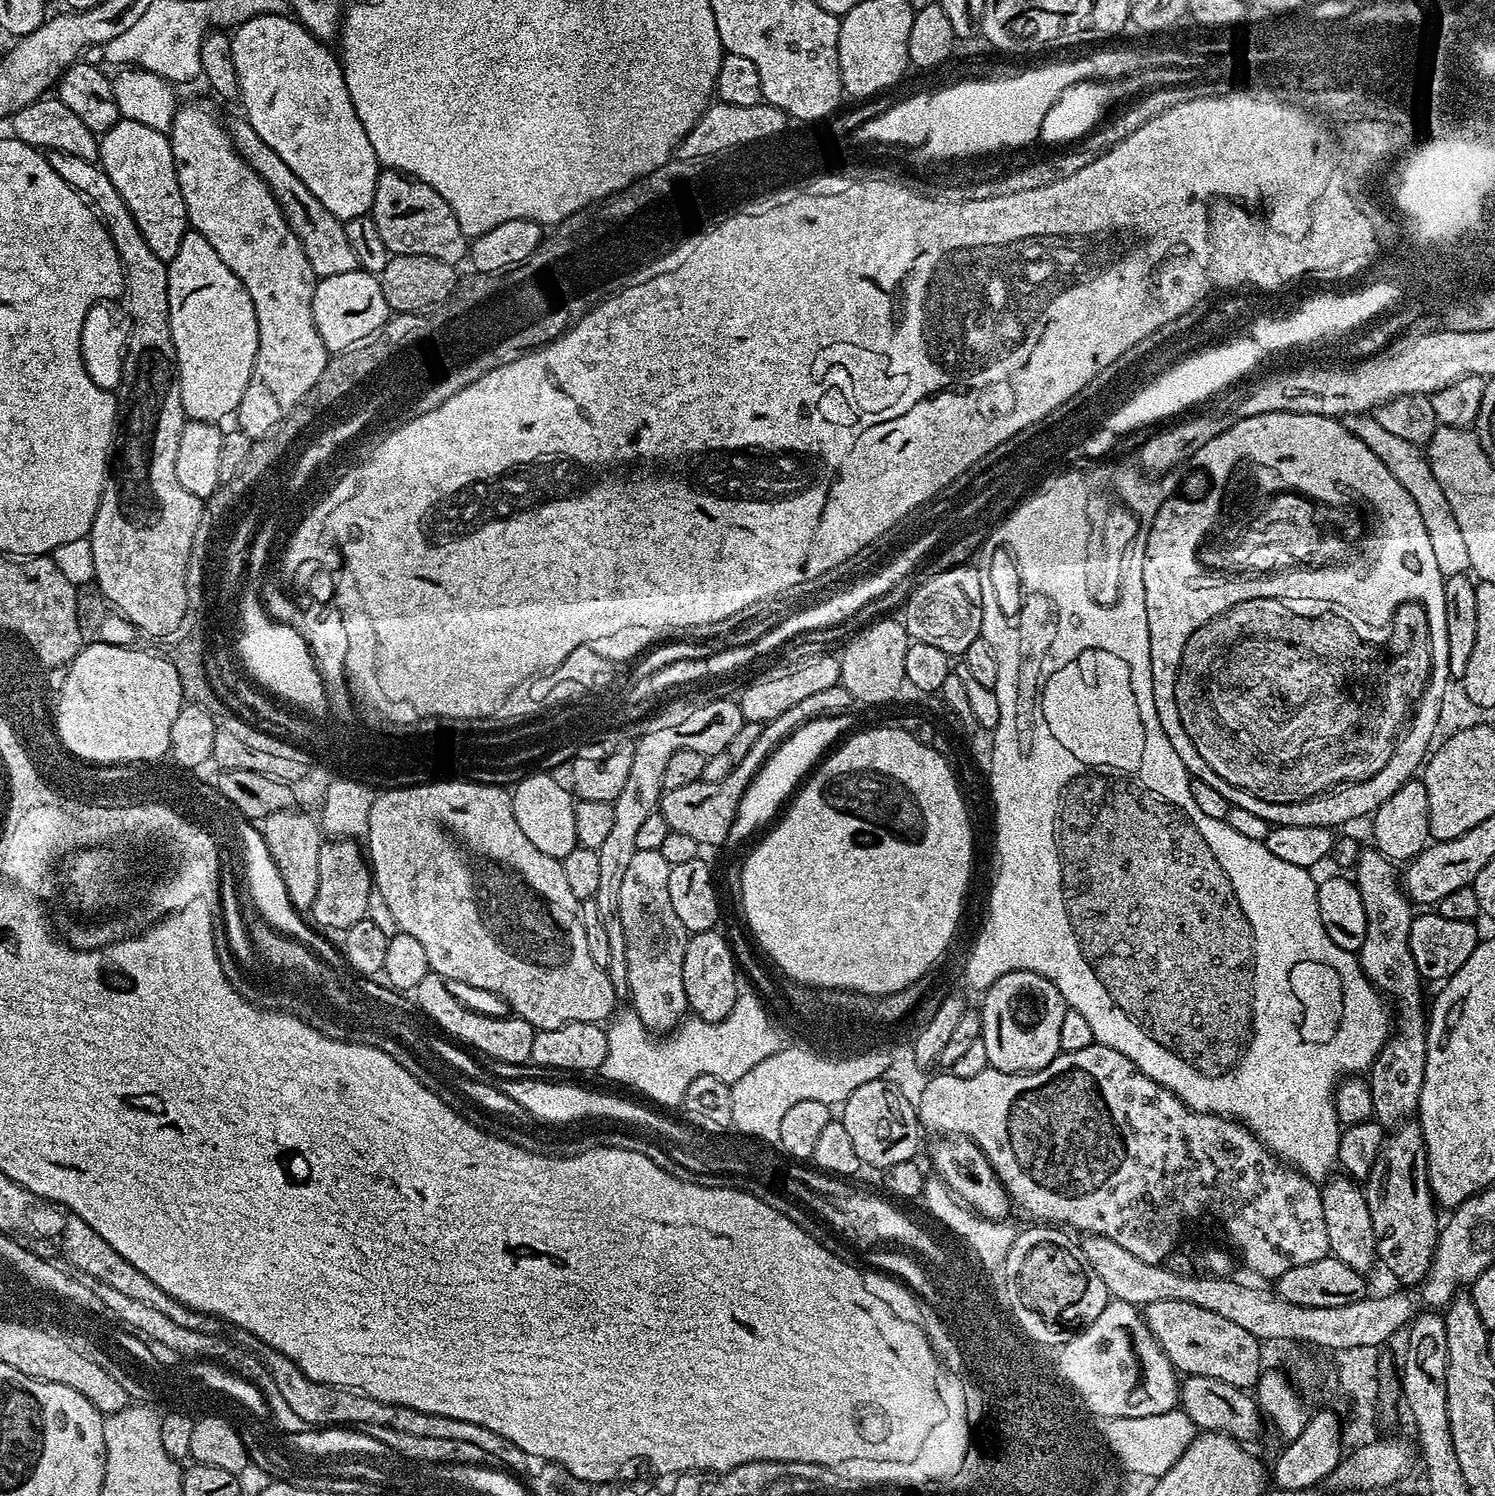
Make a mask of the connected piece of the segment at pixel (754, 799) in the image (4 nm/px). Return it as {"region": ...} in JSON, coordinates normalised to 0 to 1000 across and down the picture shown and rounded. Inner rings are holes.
{"region":[[[567,476],[562,479],[551,479],[538,483],[531,491],[528,491],[514,505],[502,521],[502,525],[497,529],[494,535],[492,548],[487,555],[488,564],[495,563],[502,559],[507,553],[514,551],[532,530],[534,524],[541,518],[545,511],[567,490],[571,484],[571,477]]]}

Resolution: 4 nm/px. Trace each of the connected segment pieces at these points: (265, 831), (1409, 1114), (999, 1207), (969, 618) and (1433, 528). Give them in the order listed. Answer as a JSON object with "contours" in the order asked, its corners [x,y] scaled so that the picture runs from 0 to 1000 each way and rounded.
{"contours":[[[[189,540],[176,545],[173,553],[178,563],[178,568],[181,568],[181,574],[183,574],[183,579],[186,579],[186,585],[191,592],[191,598],[194,598],[194,603],[201,611],[205,610],[210,606],[210,598],[213,598],[213,568],[215,564],[215,555],[212,546],[205,542]]],[[[920,566],[910,569],[906,580],[906,590],[911,598],[914,608],[914,630],[908,637],[912,653],[926,666],[934,668],[932,671],[932,689],[919,707],[914,721],[918,732],[918,745],[926,755],[934,754],[948,745],[954,718],[954,671],[950,669],[951,653],[946,646],[943,638],[943,619],[946,604],[938,593],[937,586],[934,586],[934,578],[928,575]]],[[[631,759],[623,767],[623,778],[626,780],[625,785],[631,789],[631,792],[634,793],[635,797],[639,800],[641,804],[648,807],[654,813],[658,814],[659,816],[671,816],[672,813],[676,808],[676,800],[672,794],[672,791],[666,787],[666,783],[662,779],[662,777],[660,774],[660,771],[654,767],[651,762],[647,759]]],[[[640,378],[632,382],[624,382],[621,388],[618,388],[610,396],[610,399],[605,404],[603,416],[608,426],[613,430],[627,432],[635,440],[644,439],[646,432],[649,429],[656,427],[657,418],[657,389],[656,383],[652,379]]],[[[918,277],[900,278],[898,279],[898,283],[903,287],[903,290],[907,291],[909,296],[913,297],[920,304],[924,313],[932,317],[934,324],[940,327],[940,330],[943,330],[944,339],[947,340],[950,344],[950,350],[954,352],[957,365],[959,368],[959,374],[962,376],[962,381],[965,381],[966,385],[981,383],[983,380],[983,370],[980,361],[978,360],[977,355],[975,354],[969,335],[959,320],[953,300],[946,295],[940,295],[940,293],[935,293],[931,288],[928,288]]]]}

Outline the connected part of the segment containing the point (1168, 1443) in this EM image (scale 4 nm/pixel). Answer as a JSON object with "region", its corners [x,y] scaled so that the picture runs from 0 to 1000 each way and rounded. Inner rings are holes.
{"region":[[[791,943],[772,945],[769,948],[748,948],[740,950],[738,953],[739,954],[738,962],[743,973],[754,983],[771,986],[773,988],[780,985],[780,983],[783,983],[783,980],[785,980],[785,977],[791,975],[792,970],[801,959],[800,953]]]}

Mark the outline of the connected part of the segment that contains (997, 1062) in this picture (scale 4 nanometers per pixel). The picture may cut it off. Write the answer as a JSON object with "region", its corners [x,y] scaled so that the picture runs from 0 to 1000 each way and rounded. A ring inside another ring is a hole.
{"region":[[[678,648],[676,651],[670,651],[668,656],[665,656],[658,662],[656,668],[658,669],[654,672],[656,695],[660,699],[662,714],[667,714],[668,717],[694,717],[709,705],[708,691],[710,686],[713,672],[708,659],[705,659],[705,656],[689,648]]]}

